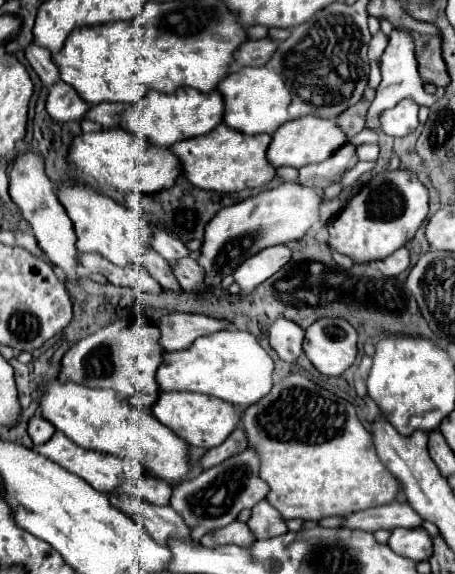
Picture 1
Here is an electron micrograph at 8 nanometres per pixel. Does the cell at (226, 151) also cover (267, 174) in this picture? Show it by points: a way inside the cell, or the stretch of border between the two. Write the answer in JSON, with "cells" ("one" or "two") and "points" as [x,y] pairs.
{"cells":"one","points":[[227,162]]}

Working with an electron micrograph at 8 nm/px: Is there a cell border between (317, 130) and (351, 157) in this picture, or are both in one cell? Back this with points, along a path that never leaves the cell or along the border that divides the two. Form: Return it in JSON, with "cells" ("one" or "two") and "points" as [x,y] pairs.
{"cells":"two","points":[[298,171],[303,166],[327,160],[341,146],[347,143]]}

